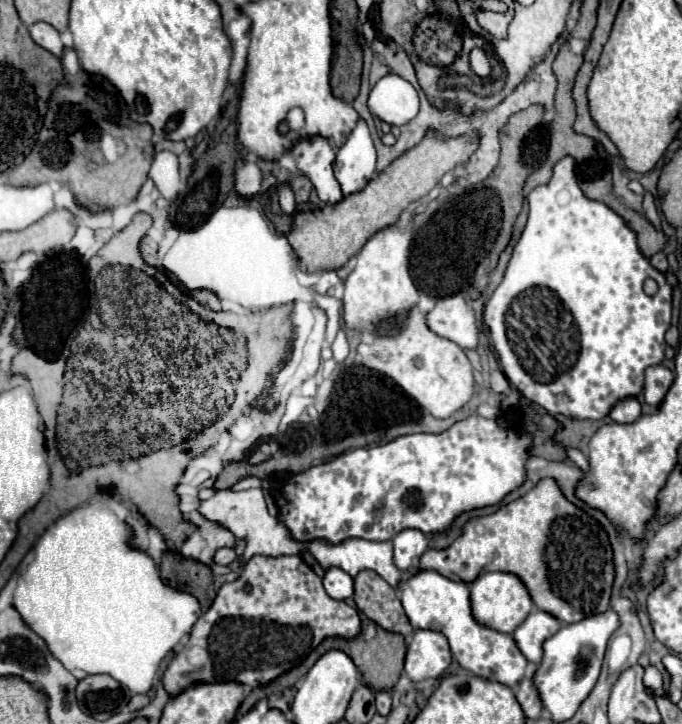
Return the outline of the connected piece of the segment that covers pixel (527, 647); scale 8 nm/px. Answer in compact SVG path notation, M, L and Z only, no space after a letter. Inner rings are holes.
M533 608L531 614L527 616L527 620L519 628L515 628L513 640L529 662L539 664L543 658L543 654L541 654L543 642L547 638L551 638L559 628L561 628L561 622L557 618L553 618L551 614L547 614L543 610Z

